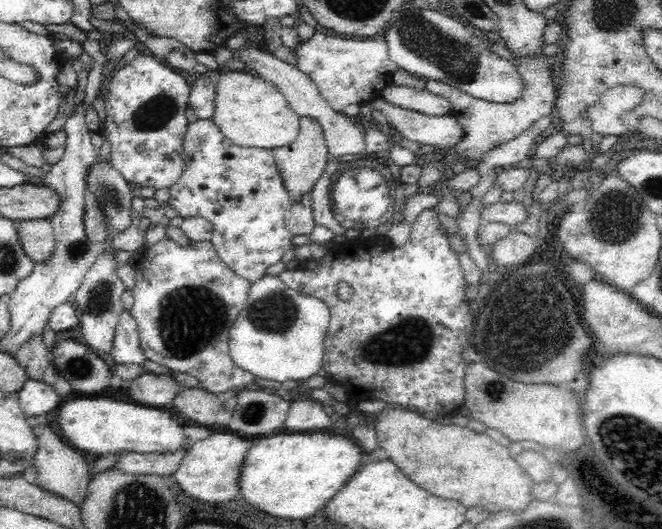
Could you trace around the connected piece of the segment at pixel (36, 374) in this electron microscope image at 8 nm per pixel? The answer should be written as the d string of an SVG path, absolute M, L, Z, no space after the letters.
M34 334L15 352L29 379L43 381L46 370L51 366L51 348L44 343L43 334Z

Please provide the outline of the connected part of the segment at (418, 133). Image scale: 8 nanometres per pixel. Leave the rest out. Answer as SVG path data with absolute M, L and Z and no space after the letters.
M382 98L370 101L372 110L379 108L402 139L442 151L452 151L463 140L462 125L448 116L424 116L413 110L394 106Z

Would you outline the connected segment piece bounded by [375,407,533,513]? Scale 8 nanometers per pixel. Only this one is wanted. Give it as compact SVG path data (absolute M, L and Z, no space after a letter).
M389 407L378 414L376 435L379 447L386 451L388 458L403 472L412 483L438 498L460 501L467 509L482 506L490 513L504 509L522 510L533 498L530 497L532 481L528 473L512 457L508 446L495 442L485 433L476 433L469 427L442 425L420 412Z

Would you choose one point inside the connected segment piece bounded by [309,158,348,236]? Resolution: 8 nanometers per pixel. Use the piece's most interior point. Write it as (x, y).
(320, 198)

